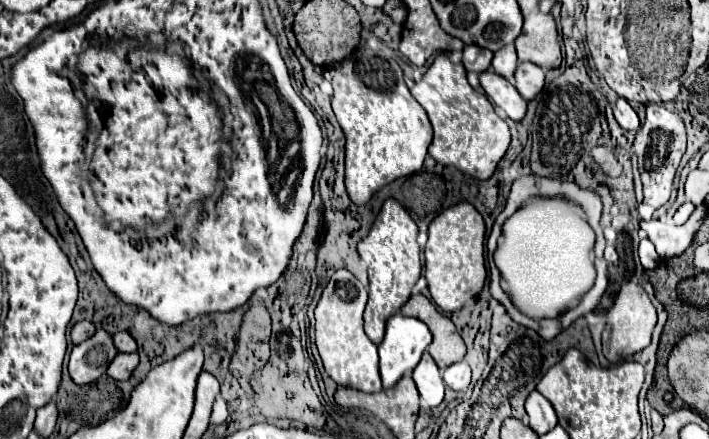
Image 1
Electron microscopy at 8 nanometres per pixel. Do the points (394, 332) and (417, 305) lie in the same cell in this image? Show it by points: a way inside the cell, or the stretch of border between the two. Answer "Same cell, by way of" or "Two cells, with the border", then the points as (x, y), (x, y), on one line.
Two cells, with the border (400, 312), (407, 317), (420, 319), (429, 327), (432, 333), (432, 343), (427, 351)

